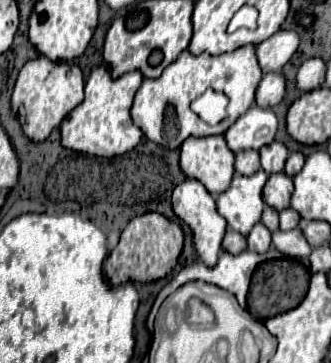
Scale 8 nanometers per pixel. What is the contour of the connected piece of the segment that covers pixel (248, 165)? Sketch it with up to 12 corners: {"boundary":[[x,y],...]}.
{"boundary":[[257,150],[235,154],[235,172],[251,176],[261,168]]}

